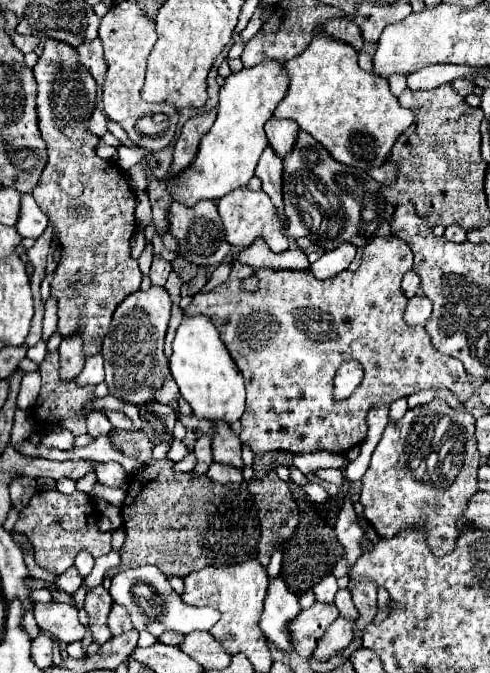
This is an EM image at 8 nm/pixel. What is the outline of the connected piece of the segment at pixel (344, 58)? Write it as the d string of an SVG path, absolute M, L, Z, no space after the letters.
M315 35L301 55L283 63L283 69L289 77L289 89L285 93L285 99L279 101L275 117L297 121L299 129L313 135L339 163L359 169L383 165L397 137L413 123L413 113L397 103L397 97L393 97L389 91L387 79L361 71L361 67L357 65L357 51L353 47L347 47L347 43L331 39L329 35Z

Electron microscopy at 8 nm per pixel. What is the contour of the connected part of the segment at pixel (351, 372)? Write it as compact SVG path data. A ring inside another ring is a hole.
M345 363L335 375L335 399L347 399L361 383L363 369L359 363Z

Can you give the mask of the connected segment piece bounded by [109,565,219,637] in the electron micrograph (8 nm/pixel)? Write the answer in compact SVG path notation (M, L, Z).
M151 565L119 571L117 575L113 575L109 591L111 591L113 601L123 605L129 611L129 617L131 617L135 629L149 631L155 637L159 637L165 629L177 631L181 635L187 635L191 631L201 631L201 629L207 631L219 619L219 611L213 611L211 607L197 609L197 607L185 605L179 599L179 595L173 591L173 587L169 585L167 577L157 567L151 567Z

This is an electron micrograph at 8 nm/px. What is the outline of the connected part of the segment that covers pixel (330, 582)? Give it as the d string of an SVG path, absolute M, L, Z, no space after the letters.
M327 575L321 583L317 583L313 587L315 591L315 599L317 601L325 601L325 603L333 603L333 597L337 593L337 579L333 575Z

